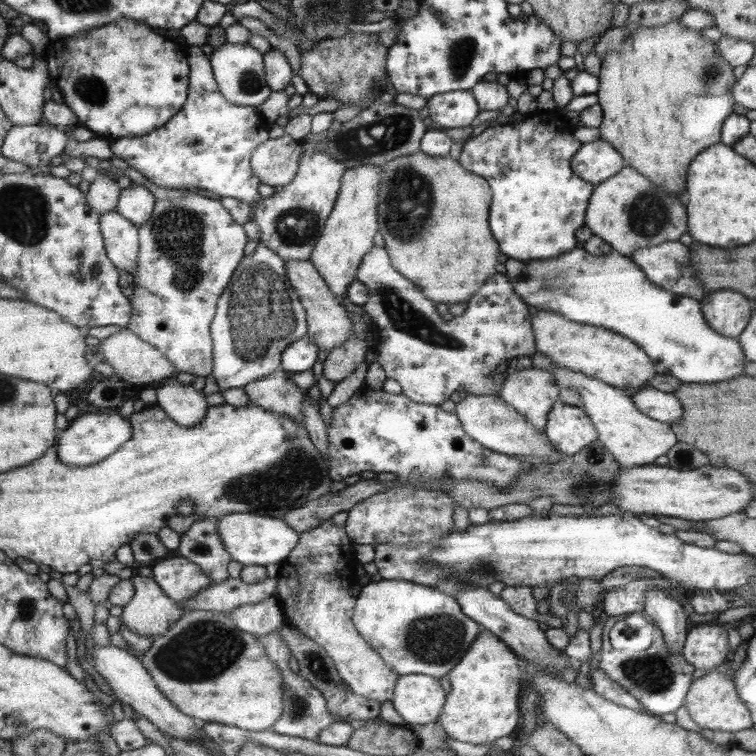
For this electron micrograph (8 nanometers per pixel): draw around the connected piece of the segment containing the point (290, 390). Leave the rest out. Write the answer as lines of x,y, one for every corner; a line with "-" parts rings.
276,370
272,374
249,385
242,386
246,390
249,403
261,406
267,411
274,411
294,421
305,424
305,406
302,392
298,388
292,372

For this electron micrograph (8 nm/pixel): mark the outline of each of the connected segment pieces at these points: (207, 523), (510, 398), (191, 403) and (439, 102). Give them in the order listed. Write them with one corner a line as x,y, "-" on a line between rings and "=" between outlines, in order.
201,517
193,522
191,528
181,534
178,554
197,563
214,583
228,578
230,553
224,549
216,531
218,518
=
533,367
511,372
498,396
545,432
549,414
561,398
561,390
558,380
548,370
=
176,375
155,384
157,405
180,426
194,426
206,419
208,407
203,391
178,382
=
471,91
435,94
427,99
429,117
434,125
447,129
464,128
474,124
480,107

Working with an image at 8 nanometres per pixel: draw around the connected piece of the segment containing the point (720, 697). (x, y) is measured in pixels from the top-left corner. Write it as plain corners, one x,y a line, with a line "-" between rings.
717,670
708,671
708,674
697,674
686,695
686,708
692,720
703,730
720,730
734,732
752,727
753,716
745,701
737,692
736,683
729,676

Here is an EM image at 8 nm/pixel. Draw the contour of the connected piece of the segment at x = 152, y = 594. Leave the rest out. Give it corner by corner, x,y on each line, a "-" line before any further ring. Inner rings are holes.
137,575
131,581
136,595
123,607
121,623
142,636
164,635
174,621
180,619
183,608
171,600
153,578

